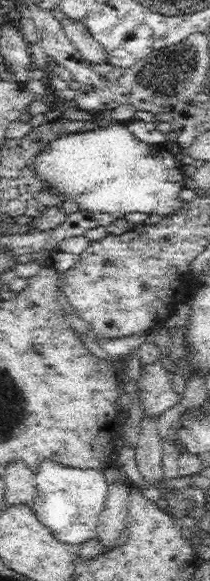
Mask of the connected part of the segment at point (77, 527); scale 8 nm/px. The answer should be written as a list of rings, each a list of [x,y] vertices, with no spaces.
[[[51,461],[43,462],[41,467],[34,475],[34,482],[37,486],[37,493],[33,505],[34,514],[44,526],[51,528],[55,537],[76,549],[77,546],[85,541],[96,537],[96,529],[100,513],[106,504],[108,496],[108,485],[105,482],[103,471],[97,469],[81,469],[76,467],[63,467],[63,464]]]

